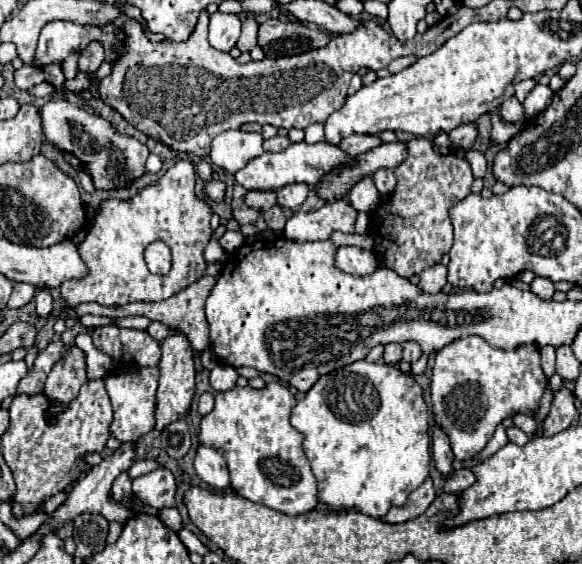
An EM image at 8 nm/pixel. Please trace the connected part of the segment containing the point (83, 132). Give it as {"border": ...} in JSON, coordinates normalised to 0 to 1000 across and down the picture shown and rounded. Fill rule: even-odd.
{"border":[[[89,176],[72,190],[72,222],[76,239],[103,268],[127,268],[155,289],[155,310],[165,335],[210,335],[227,317],[247,310],[247,289],[254,282],[254,261],[237,246],[206,236],[189,215],[151,204],[144,193],[127,190],[110,176]]]}

